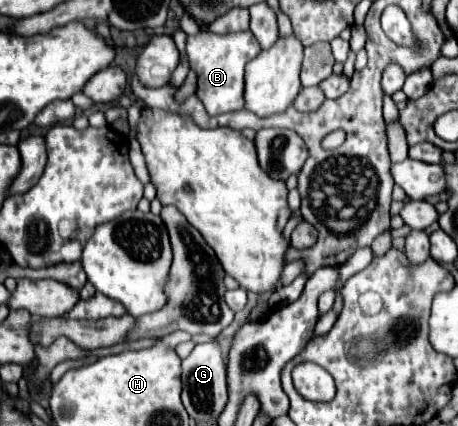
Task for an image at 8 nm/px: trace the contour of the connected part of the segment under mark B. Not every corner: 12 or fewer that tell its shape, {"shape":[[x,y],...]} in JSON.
{"shape":[[251,31],[187,37],[195,95],[209,115],[243,109]]}

